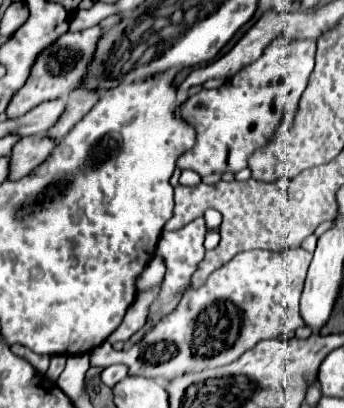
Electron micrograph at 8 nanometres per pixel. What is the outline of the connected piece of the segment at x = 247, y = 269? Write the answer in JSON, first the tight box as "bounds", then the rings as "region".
{"bounds":[90,248,312,380],"region":[[[290,248],[284,252],[240,252],[228,264],[214,270],[204,286],[188,290],[178,308],[138,344],[116,352],[106,340],[94,350],[94,354],[90,354],[90,364],[106,368],[122,362],[128,366],[130,376],[162,376],[166,380],[190,370],[230,364],[260,340],[278,338],[280,334],[304,326],[304,320],[300,318],[300,294],[310,256],[312,254],[302,248]]]}

